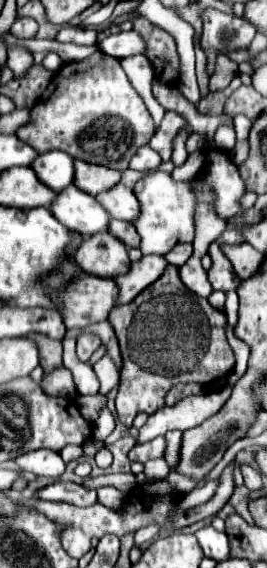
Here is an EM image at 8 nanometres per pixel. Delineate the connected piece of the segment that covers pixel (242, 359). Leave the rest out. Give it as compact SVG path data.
M228 323L226 325L226 337L236 358L236 365L232 373L227 377L227 384L233 387L247 370L250 348L235 336L233 328Z

